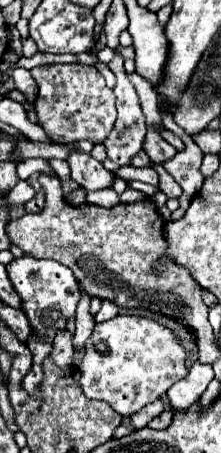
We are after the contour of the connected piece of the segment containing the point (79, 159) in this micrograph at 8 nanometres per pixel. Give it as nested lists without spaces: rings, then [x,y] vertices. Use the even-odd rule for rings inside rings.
[[[72,151],[68,155],[68,163],[72,169],[72,179],[86,189],[108,189],[112,185],[112,173],[102,167],[100,161],[96,161],[90,153],[84,151]]]

